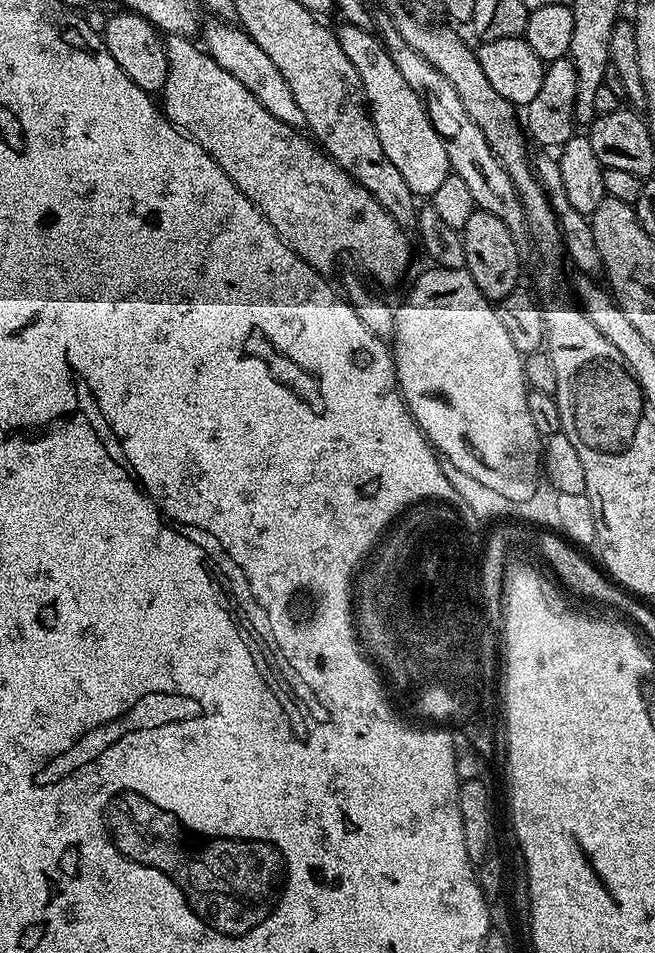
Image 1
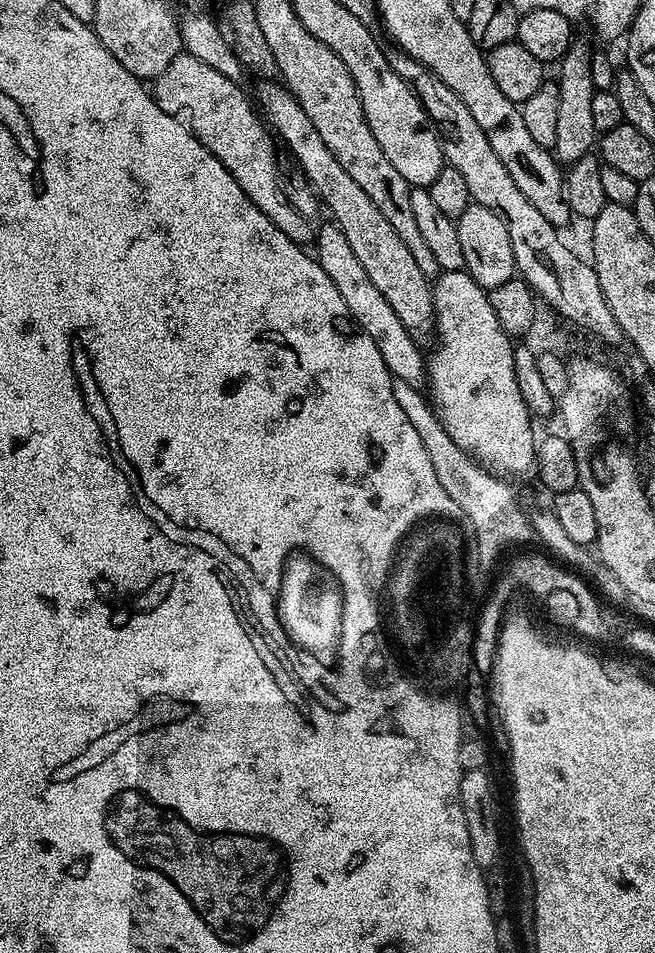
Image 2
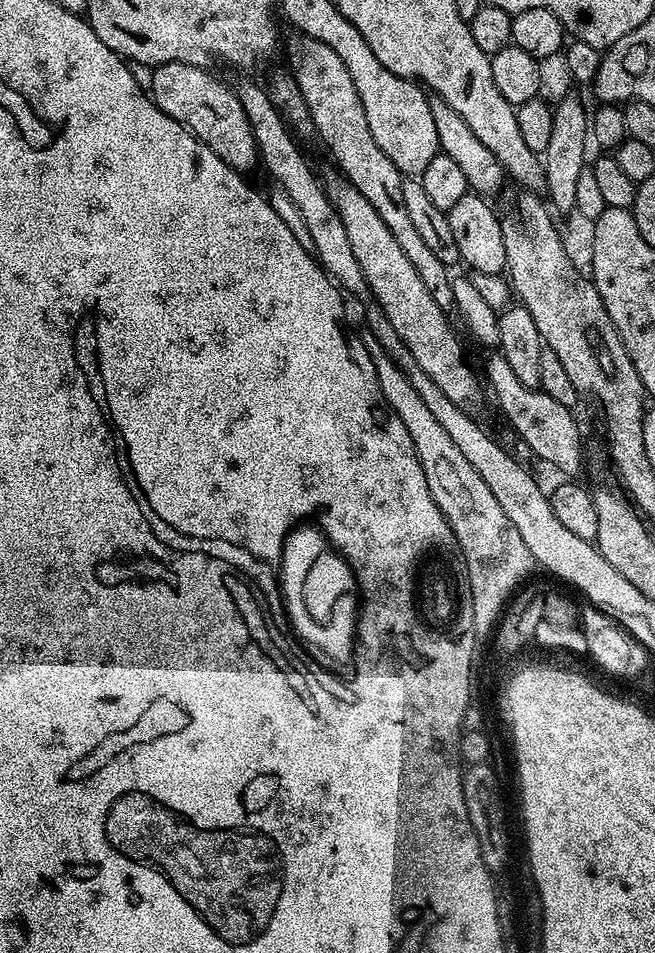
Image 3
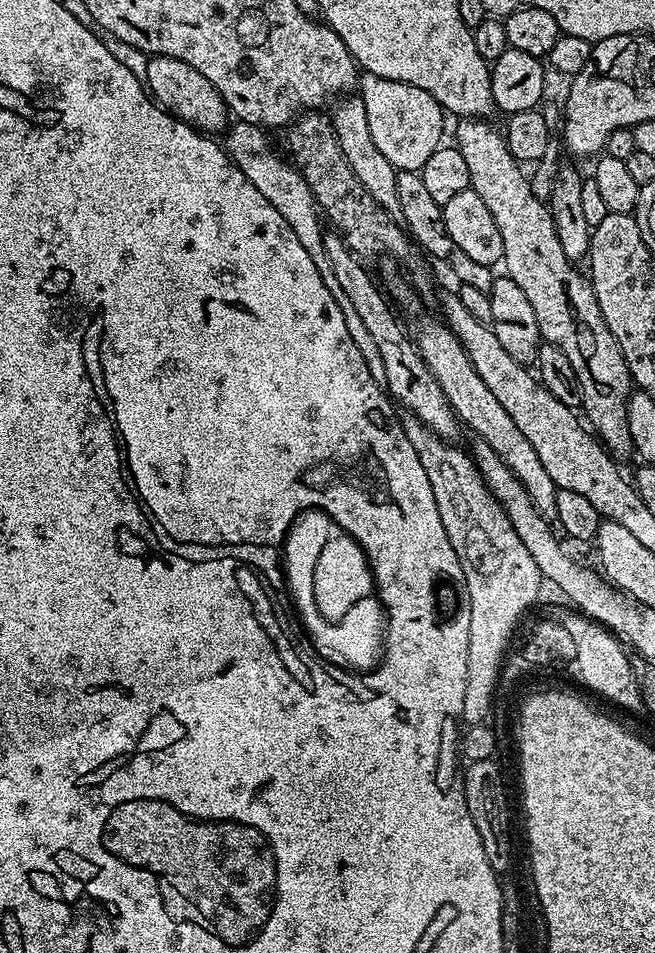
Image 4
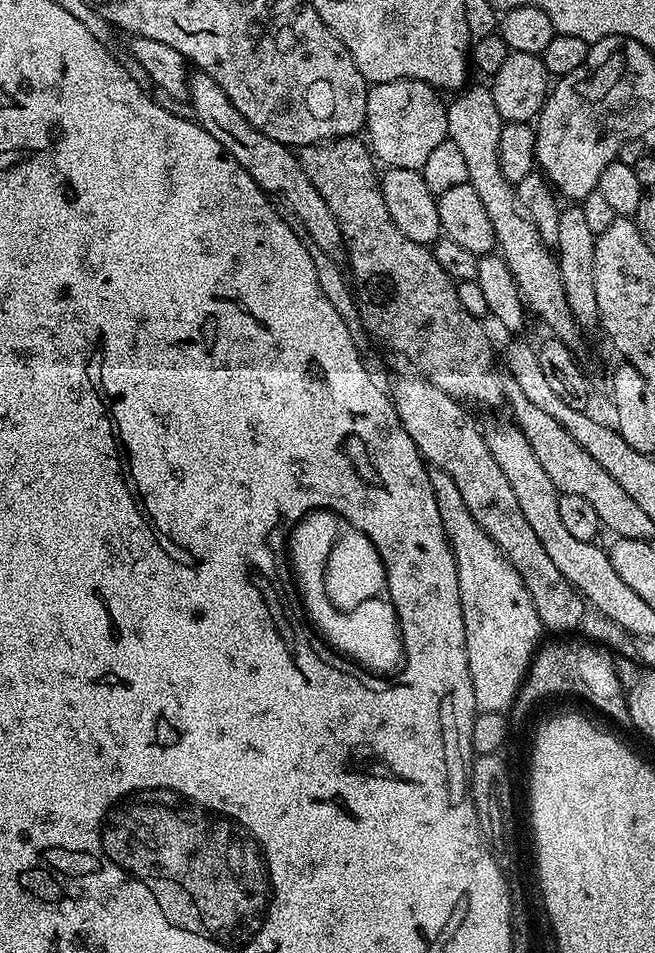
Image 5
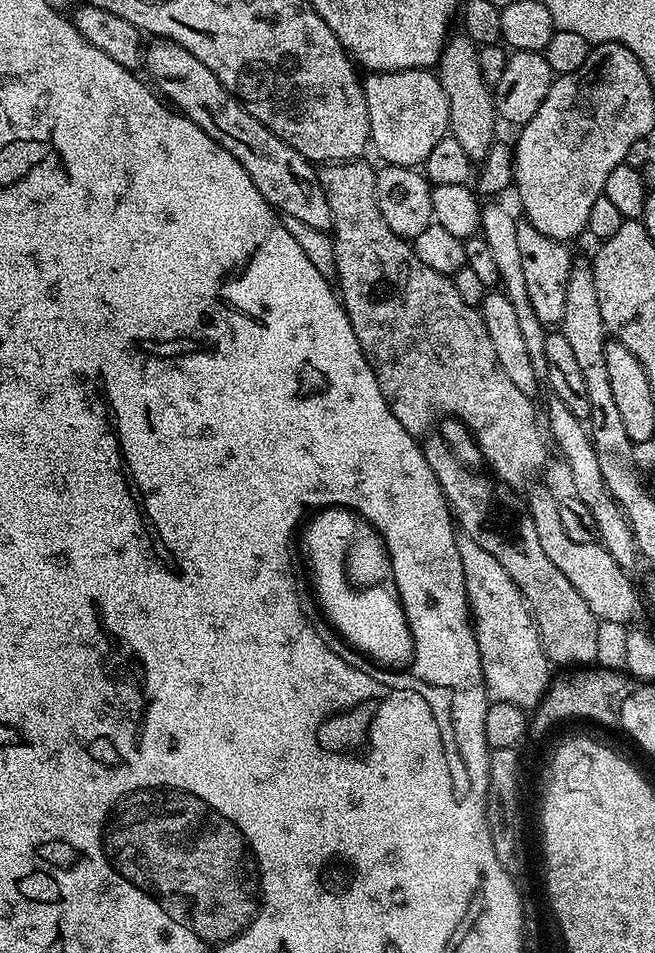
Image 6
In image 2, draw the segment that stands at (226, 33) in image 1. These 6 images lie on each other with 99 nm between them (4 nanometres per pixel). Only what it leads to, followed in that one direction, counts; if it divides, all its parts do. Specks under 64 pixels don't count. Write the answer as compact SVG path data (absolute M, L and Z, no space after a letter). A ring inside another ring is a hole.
M279 79L260 80L257 85L255 99L258 104L260 99L259 107L269 129L279 137L282 144L284 139L289 154L296 159L296 164L300 167L297 169L308 179L326 212L328 208L329 214L332 215L329 216L331 223L340 228L342 234L346 234L346 242L350 242L354 255L358 257L358 262L362 262L370 282L374 282L374 287L382 293L382 298L390 302L390 307L394 314L398 314L402 326L406 326L410 338L414 338L421 346L427 345L427 340L433 339L436 322L429 277L424 276L422 270L418 270L410 250L406 250L406 242L398 238L394 226L386 222L386 218L378 211L378 206L370 202L370 197L364 193L362 186L358 186L358 182L354 182L354 178L350 178L350 174L342 170L338 158L330 154L330 146L322 142L314 122L310 122L306 110L302 110L302 102L298 102L298 98L294 98L292 91Z

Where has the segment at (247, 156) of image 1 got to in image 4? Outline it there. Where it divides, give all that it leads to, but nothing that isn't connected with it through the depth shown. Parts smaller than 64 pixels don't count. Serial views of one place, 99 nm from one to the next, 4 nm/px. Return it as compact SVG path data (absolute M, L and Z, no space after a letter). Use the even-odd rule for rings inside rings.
M153 56L146 66L146 78L144 80L147 91L153 100L168 113L189 124L191 128L205 134L223 133L230 124L230 113L224 105L224 100L218 94L218 90L210 83L205 76L198 74L194 66L186 66L178 58L169 56Z

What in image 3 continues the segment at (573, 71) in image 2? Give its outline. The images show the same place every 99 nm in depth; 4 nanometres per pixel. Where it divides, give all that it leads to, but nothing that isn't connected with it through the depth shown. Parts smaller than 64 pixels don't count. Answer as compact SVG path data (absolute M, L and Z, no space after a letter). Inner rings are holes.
M576 94L568 95L564 100L554 104L552 110L554 127L550 130L550 142L542 154L544 188L546 193L548 192L546 200L557 213L559 213L558 211L570 212L570 214L576 212L578 178L589 159L590 112L589 109L584 109L583 102L576 96Z

